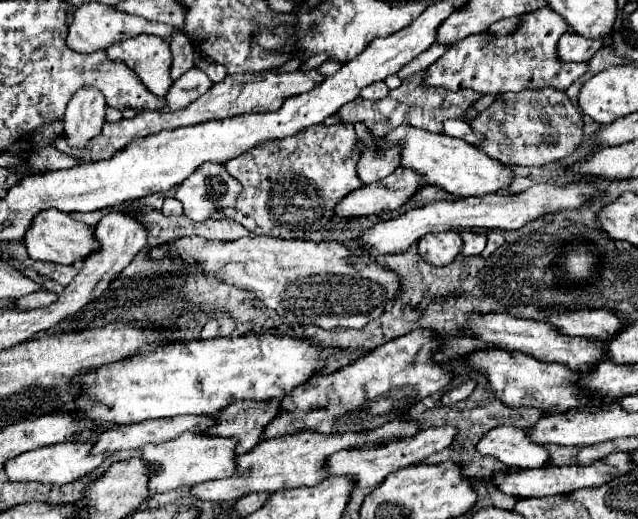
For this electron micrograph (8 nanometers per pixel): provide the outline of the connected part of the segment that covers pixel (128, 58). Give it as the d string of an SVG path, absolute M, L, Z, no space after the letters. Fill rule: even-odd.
M141 35L137 39L127 39L119 43L119 47L109 47L105 51L109 59L123 61L141 83L157 97L165 97L173 79L169 75L171 69L171 51L169 43L155 35Z

